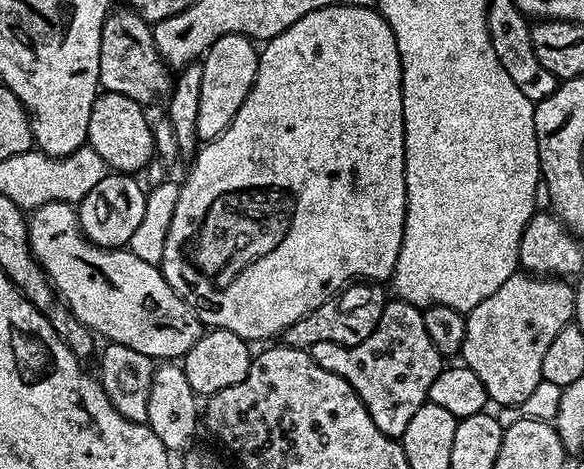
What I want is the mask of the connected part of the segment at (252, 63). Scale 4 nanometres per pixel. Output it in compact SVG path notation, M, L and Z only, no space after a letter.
M244 34L220 36L201 59L204 80L200 80L200 112L196 115L198 137L209 140L220 136L240 112L240 104L254 87L258 71L259 47Z

